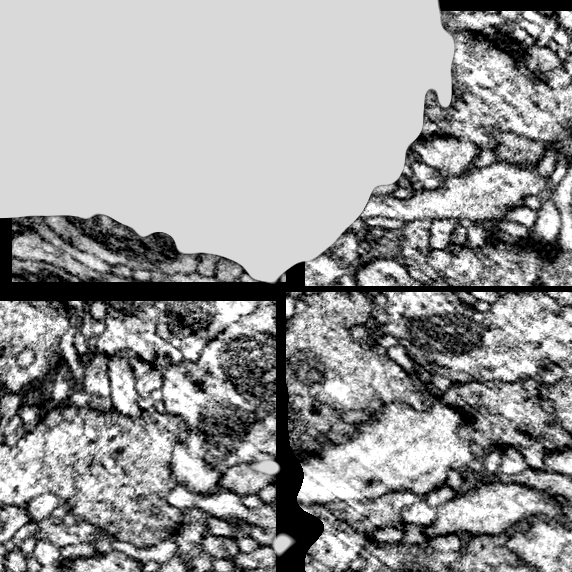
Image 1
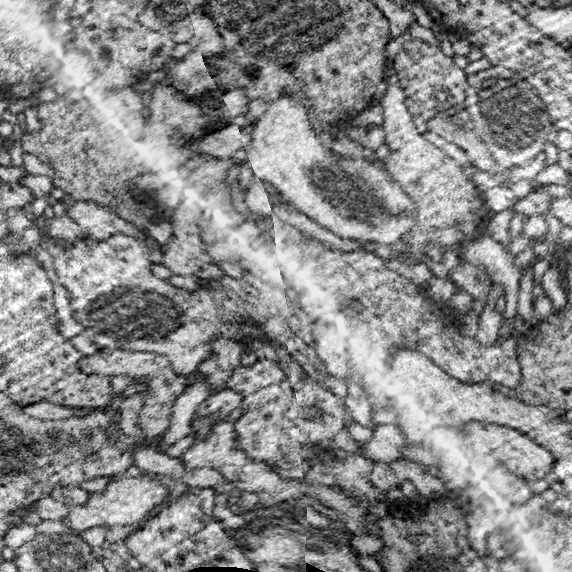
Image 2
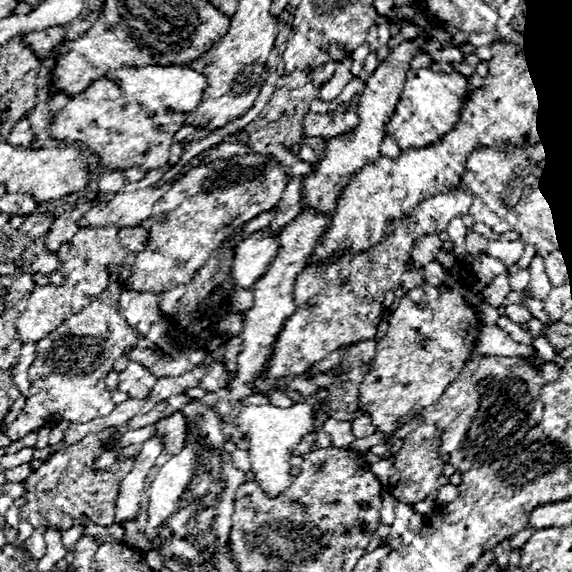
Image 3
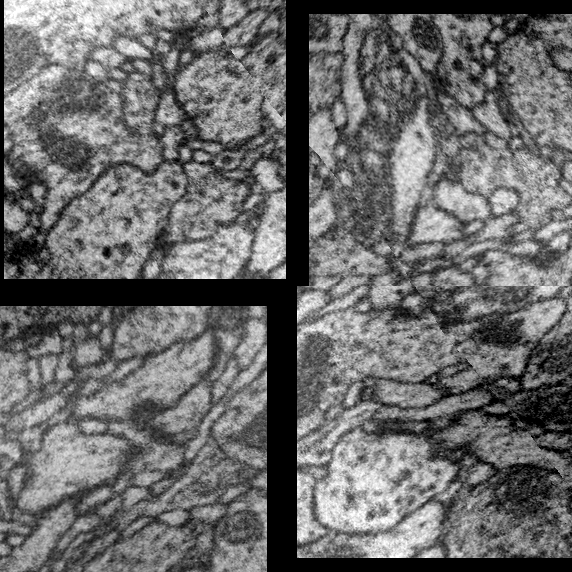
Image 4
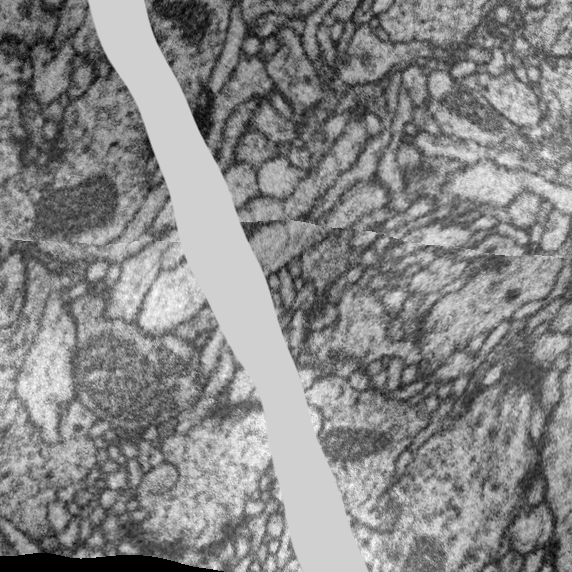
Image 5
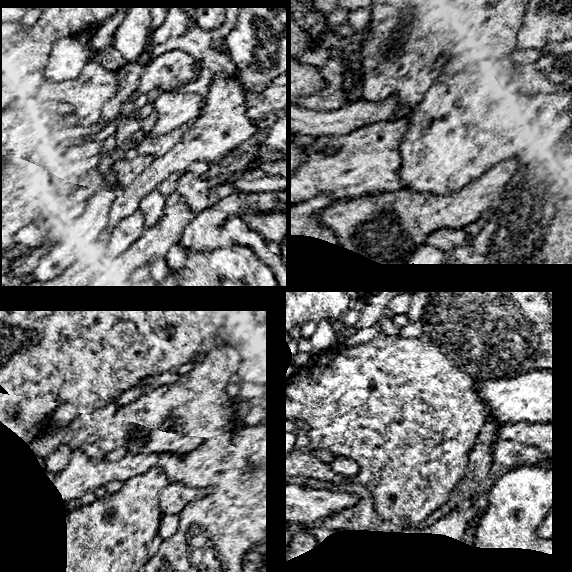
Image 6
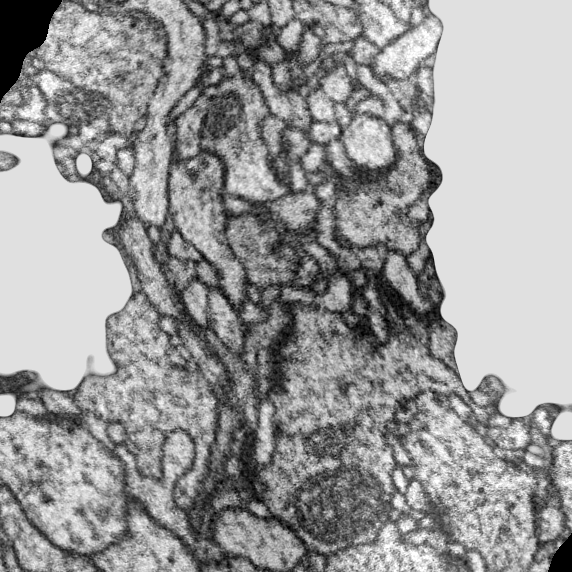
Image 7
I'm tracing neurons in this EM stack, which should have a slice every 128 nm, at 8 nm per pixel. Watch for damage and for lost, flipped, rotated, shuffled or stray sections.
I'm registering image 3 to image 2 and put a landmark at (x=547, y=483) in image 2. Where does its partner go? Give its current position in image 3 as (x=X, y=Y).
(x=480, y=75)

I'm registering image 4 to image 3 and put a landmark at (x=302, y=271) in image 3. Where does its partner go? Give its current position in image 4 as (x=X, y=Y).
(x=203, y=345)

